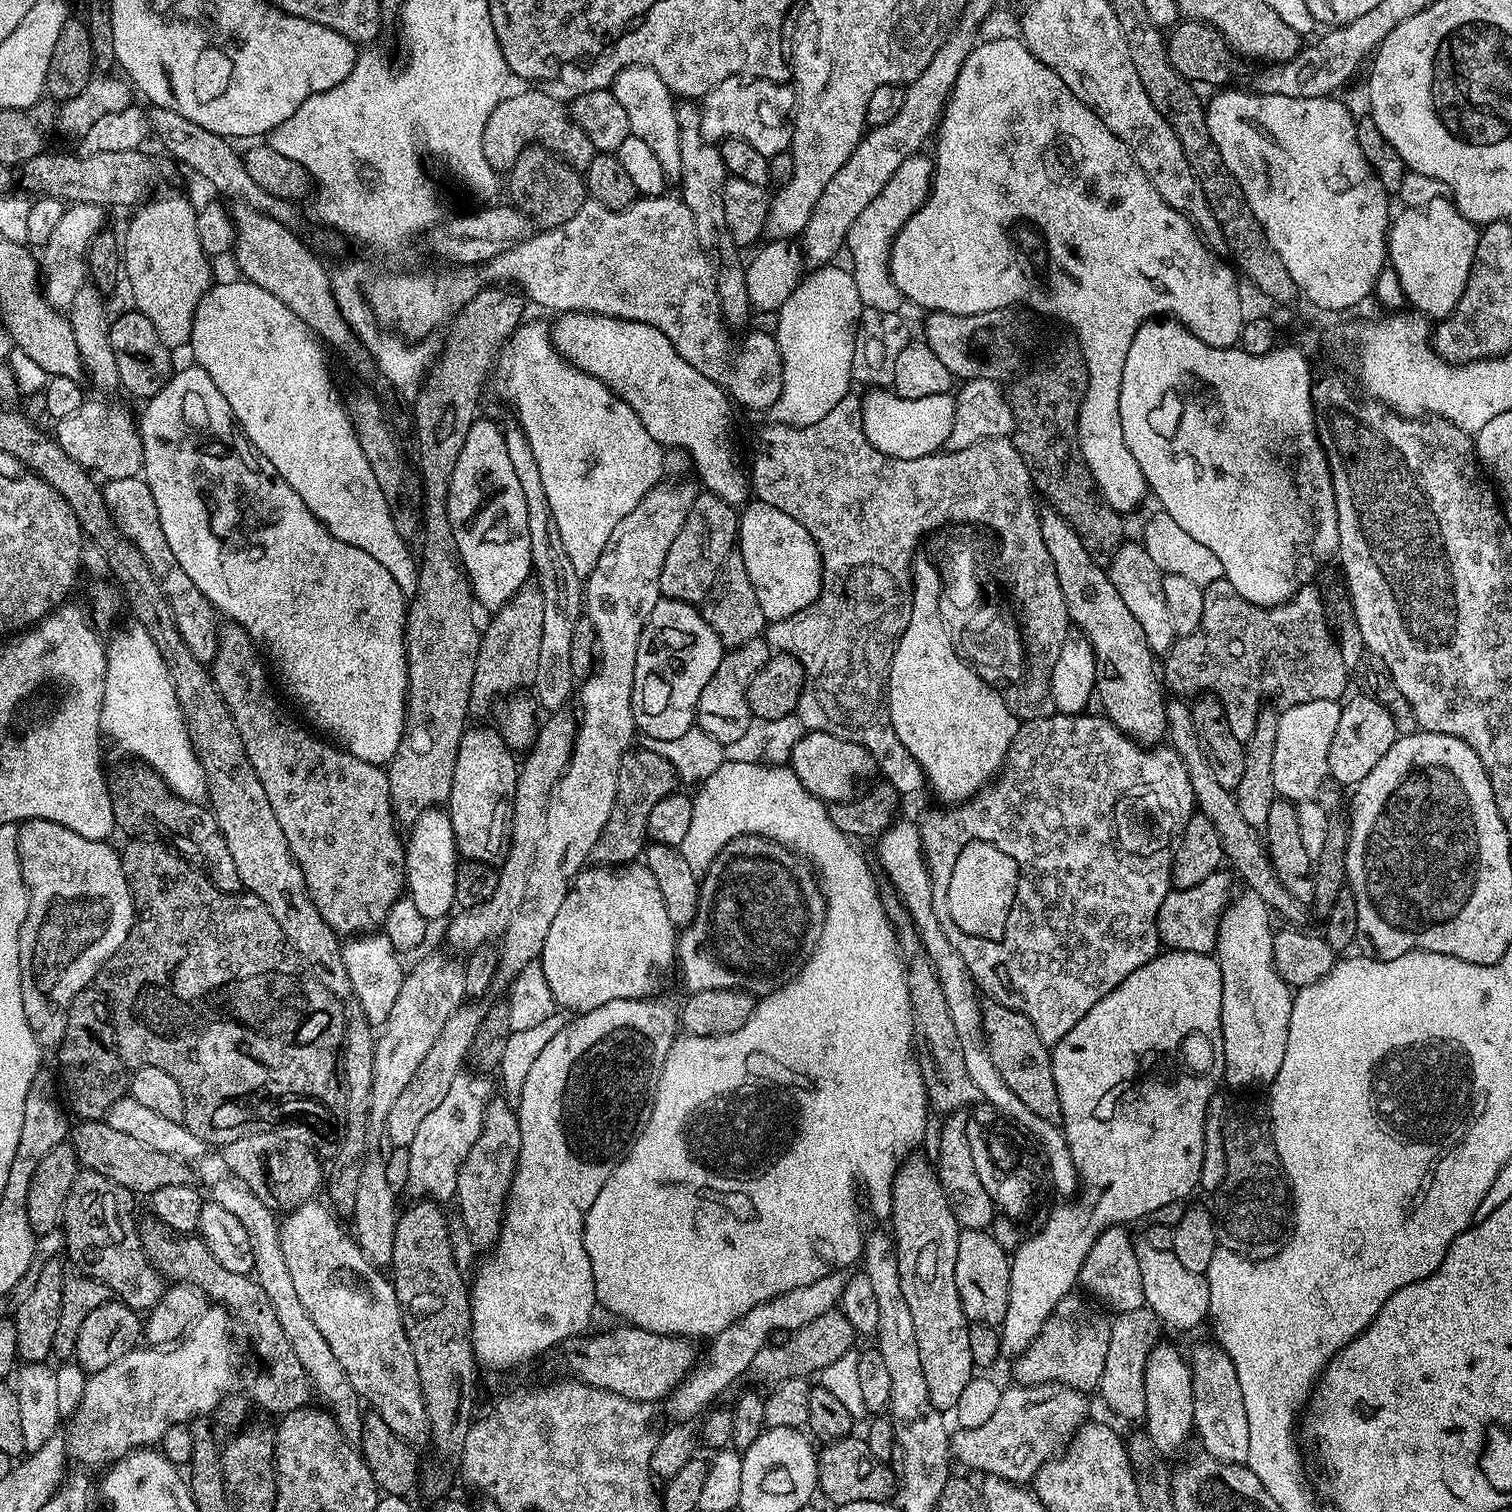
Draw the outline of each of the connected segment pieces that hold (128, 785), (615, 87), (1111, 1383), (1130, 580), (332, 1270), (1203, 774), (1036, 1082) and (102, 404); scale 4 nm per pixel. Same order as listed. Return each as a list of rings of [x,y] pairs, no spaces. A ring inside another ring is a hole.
[[[128,763],[132,764],[120,764],[113,772],[111,769],[107,773],[108,793],[110,802],[114,806],[117,829],[121,833],[129,832],[127,834],[129,837],[139,837],[147,833],[144,831],[148,828],[149,816],[165,832],[163,835],[169,841],[177,840],[177,844],[174,844],[175,851],[191,857],[216,887],[224,892],[241,891],[238,870],[234,866],[234,857],[230,855],[230,846],[226,846],[226,838],[218,826],[216,815],[203,803],[184,800],[181,796],[171,792],[168,783],[149,764]]]
[[[631,64],[626,66],[612,79],[610,89],[614,98],[626,110],[626,119],[630,122],[630,133],[633,136],[642,138],[646,146],[658,157],[658,163],[662,166],[662,174],[669,182],[679,181],[682,174],[682,150],[678,147],[678,116],[674,95],[644,64]]]
[[[1143,1306],[1129,1312],[1121,1312],[1112,1320],[1110,1350],[1106,1350],[1106,1366],[1098,1385],[1098,1393],[1104,1404],[1116,1416],[1124,1420],[1143,1421],[1146,1414],[1145,1375],[1146,1360],[1161,1339],[1162,1325],[1152,1309]]]
[[[1125,542],[1114,554],[1112,563],[1107,565],[1108,576],[1114,582],[1118,594],[1122,594],[1122,602],[1126,602],[1130,614],[1134,614],[1138,626],[1142,626],[1142,634],[1146,634],[1146,642],[1154,654],[1166,654],[1172,648],[1172,641],[1177,639],[1173,623],[1170,622],[1169,611],[1166,606],[1166,597],[1163,594],[1162,582],[1165,573],[1146,554],[1143,543]]]
[[[318,1200],[308,1201],[292,1209],[281,1219],[282,1252],[293,1279],[294,1290],[361,1399],[367,1405],[372,1404],[373,1411],[379,1413],[386,1424],[404,1440],[418,1448],[424,1443],[427,1445],[431,1432],[421,1379],[413,1348],[406,1338],[397,1292],[391,1279],[385,1273],[381,1274],[383,1271],[364,1255],[355,1239],[346,1230],[346,1233],[342,1231],[338,1223],[335,1213],[325,1203],[318,1203]]]
[[[1180,698],[1169,699],[1166,707],[1168,710],[1167,743],[1182,758],[1182,766],[1186,766],[1186,774],[1190,774],[1190,790],[1195,807],[1198,809],[1199,815],[1206,816],[1210,818],[1210,822],[1214,822],[1214,828],[1218,830],[1218,836],[1222,838],[1224,859],[1229,865],[1232,863],[1231,871],[1237,877],[1240,875],[1244,879],[1243,887],[1247,891],[1258,894],[1258,898],[1262,898],[1262,902],[1266,902],[1268,909],[1277,917],[1285,916],[1288,919],[1285,921],[1296,926],[1303,925],[1305,905],[1299,904],[1290,894],[1290,890],[1286,890],[1286,886],[1282,886],[1272,865],[1272,860],[1268,856],[1268,849],[1261,833],[1254,826],[1250,826],[1250,822],[1246,822],[1242,818],[1242,810],[1238,810],[1238,802],[1234,793],[1218,786],[1213,772],[1210,771],[1210,766],[1206,763],[1206,756],[1202,754],[1202,744],[1198,742],[1198,732],[1191,707]]]
[[[992,1002],[984,1008],[984,1034],[988,1041],[988,1051],[992,1053],[994,1066],[1002,1074],[1002,1082],[1046,1122],[1060,1124],[1060,1103],[1058,1086],[1054,1086],[1054,1070],[1049,1045],[1042,1042],[1038,1030],[1020,1012]]]
[[[88,398],[67,418],[55,421],[54,427],[55,438],[62,450],[66,450],[66,454],[70,454],[70,458],[74,458],[74,462],[78,462],[83,468],[96,474],[101,472],[105,481],[141,475],[144,455],[138,420],[122,405]]]

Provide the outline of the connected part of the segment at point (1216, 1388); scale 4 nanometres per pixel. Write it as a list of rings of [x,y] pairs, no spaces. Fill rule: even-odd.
[[[1204,1342],[1198,1345],[1192,1352],[1192,1358],[1190,1354],[1194,1430],[1207,1455],[1227,1464],[1244,1464],[1249,1456],[1250,1430],[1247,1429],[1242,1388],[1227,1350],[1217,1343],[1211,1343]]]

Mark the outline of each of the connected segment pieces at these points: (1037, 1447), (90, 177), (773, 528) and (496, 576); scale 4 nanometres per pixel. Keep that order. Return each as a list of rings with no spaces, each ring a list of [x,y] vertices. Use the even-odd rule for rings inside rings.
[[[1013,1383],[1013,1388],[1005,1387],[1000,1393],[998,1410],[982,1426],[973,1428],[957,1427],[950,1436],[950,1452],[960,1464],[980,1472],[984,1476],[1000,1476],[1013,1484],[1023,1485],[1031,1481],[1036,1471],[1048,1460],[1053,1459],[1071,1441],[1076,1431],[1086,1423],[1089,1397],[1077,1388],[1065,1384],[1021,1384]]]
[[[45,150],[40,156],[30,158],[19,169],[18,184],[25,188],[21,188],[25,193],[59,196],[74,204],[117,204],[131,209],[149,199],[152,183],[164,176],[163,166],[155,164],[144,150],[99,152],[89,156],[52,151]]]
[[[757,499],[743,505],[739,518],[738,554],[746,566],[746,574],[750,574],[750,583],[754,586],[754,594],[758,596],[758,606],[762,606],[765,621],[785,620],[798,614],[798,610],[806,610],[806,606],[818,598],[822,582],[820,551],[806,526],[802,526],[802,522],[794,522],[790,514],[782,514],[778,506],[770,506]]]
[[[477,419],[470,426],[470,434],[466,434],[466,446],[462,446],[462,454],[458,454],[458,466],[454,466],[454,478],[450,478],[448,513],[458,559],[467,571],[475,603],[479,607],[481,604],[488,614],[495,614],[502,606],[506,606],[506,602],[510,602],[510,598],[514,598],[523,584],[529,583],[534,569],[526,494],[522,492],[522,482],[518,480],[514,462],[510,462],[510,454],[506,452],[504,428],[492,420]]]

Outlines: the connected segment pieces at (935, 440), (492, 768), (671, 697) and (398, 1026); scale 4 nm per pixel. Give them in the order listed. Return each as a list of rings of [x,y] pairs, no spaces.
[[[888,388],[869,389],[862,398],[862,426],[866,438],[875,448],[882,450],[890,458],[922,458],[944,448],[946,438],[950,438],[950,426],[954,426],[955,395],[931,396],[930,398],[904,399]]]
[[[469,727],[462,734],[458,746],[458,758],[454,762],[454,782],[446,801],[446,811],[450,826],[454,830],[457,853],[464,860],[482,862],[489,866],[499,866],[508,849],[508,833],[512,830],[512,811],[514,810],[514,790],[518,760],[515,760],[513,749],[508,747],[503,736],[495,727]]]
[[[661,598],[654,606],[654,610],[650,610],[650,618],[646,622],[646,626],[642,630],[642,638],[638,638],[638,658],[634,662],[634,694],[632,695],[632,709],[634,710],[634,722],[637,729],[641,733],[645,732],[647,739],[671,741],[682,738],[696,723],[696,711],[699,706],[699,695],[706,687],[706,682],[713,677],[714,672],[718,669],[719,663],[722,662],[726,649],[724,644],[718,638],[718,634],[714,634],[714,630],[710,626],[710,622],[704,616],[703,611],[696,604],[687,604],[685,600],[670,600]]]
[[[428,956],[407,969],[398,998],[394,998],[394,1010],[382,1026],[384,1032],[375,1037],[374,1086],[370,1086],[370,1114],[368,1115],[368,1139],[376,1142],[384,1136],[384,1127],[398,1094],[410,1086],[410,1078],[422,1066],[422,1058],[430,1054],[430,1046],[438,1042],[442,1026],[465,1003],[464,965],[459,959],[448,956]]]

